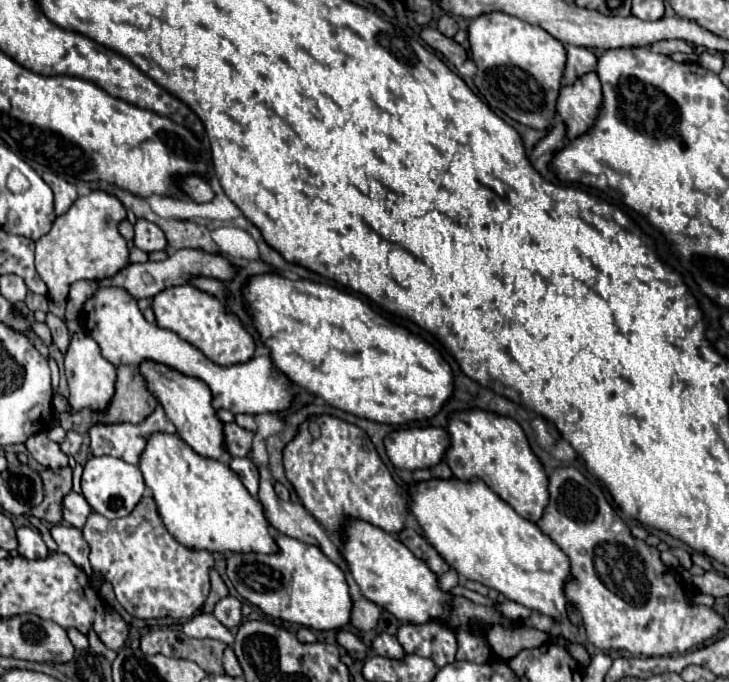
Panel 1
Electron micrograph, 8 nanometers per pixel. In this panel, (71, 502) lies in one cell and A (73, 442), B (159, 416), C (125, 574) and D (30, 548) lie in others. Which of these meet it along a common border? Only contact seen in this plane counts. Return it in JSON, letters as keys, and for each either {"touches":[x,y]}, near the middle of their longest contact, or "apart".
{"A":"apart","B":"apart","C":{"touches":[87,520]},"D":"apart"}

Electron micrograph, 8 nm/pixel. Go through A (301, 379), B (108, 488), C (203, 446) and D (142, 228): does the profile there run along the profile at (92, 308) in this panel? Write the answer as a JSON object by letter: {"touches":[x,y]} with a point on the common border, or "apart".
{"A":{"touches":[281,371]},"B":"apart","C":{"touches":[185,375]},"D":"apart"}

